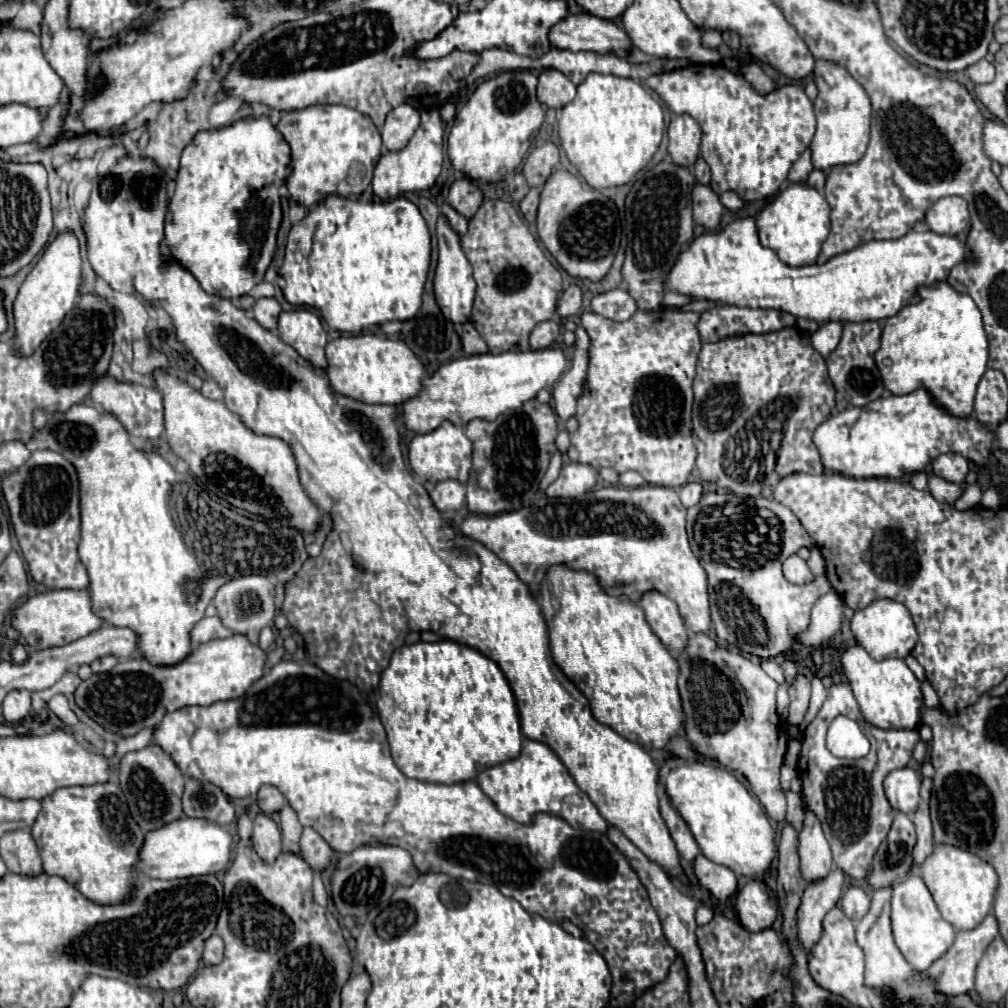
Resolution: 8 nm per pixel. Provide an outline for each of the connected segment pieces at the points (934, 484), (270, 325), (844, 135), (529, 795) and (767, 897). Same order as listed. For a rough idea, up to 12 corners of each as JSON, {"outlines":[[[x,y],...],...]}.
{"outlines":[[[928,476],[928,490],[938,502],[954,504],[962,486]],[[274,298],[256,300],[254,320],[276,332],[280,304]],[[814,64],[814,168],[858,162],[870,100],[842,66]],[[526,738],[476,782],[500,812],[544,812],[572,828],[610,824],[560,758]],[[752,880],[738,892],[736,912],[748,932],[776,920],[778,898]]]}

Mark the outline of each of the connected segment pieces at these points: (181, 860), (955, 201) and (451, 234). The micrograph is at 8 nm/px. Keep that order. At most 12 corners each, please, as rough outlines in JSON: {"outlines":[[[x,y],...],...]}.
{"outlines":[[[180,818],[146,836],[138,870],[162,880],[218,874],[234,834]],[[960,196],[940,198],[924,222],[936,234],[958,236],[970,226]],[[438,218],[434,295],[450,322],[470,320],[476,282],[458,234]]]}

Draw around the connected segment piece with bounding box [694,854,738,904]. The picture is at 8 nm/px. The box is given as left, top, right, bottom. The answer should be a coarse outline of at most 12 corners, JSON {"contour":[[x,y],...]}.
{"contour":[[702,854],[694,872],[720,904],[738,888],[736,874]]}

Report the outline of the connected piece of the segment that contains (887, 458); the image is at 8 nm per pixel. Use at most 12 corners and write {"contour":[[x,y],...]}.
{"contour":[[928,390],[848,406],[814,430],[826,470],[902,478],[994,444]]}

